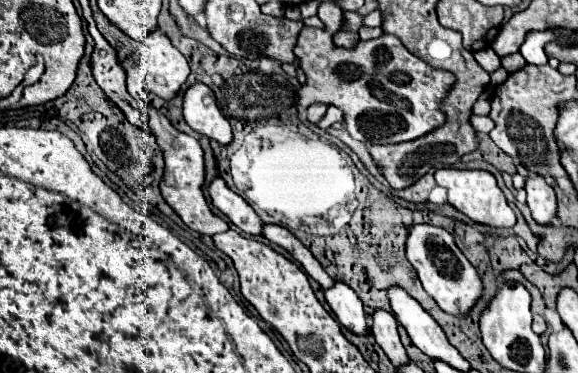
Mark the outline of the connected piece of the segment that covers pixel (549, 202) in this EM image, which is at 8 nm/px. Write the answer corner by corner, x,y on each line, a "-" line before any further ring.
536,175
536,177
528,177
526,193
528,193
528,207
532,213
532,219
544,227
552,225
558,213
554,189
540,175

